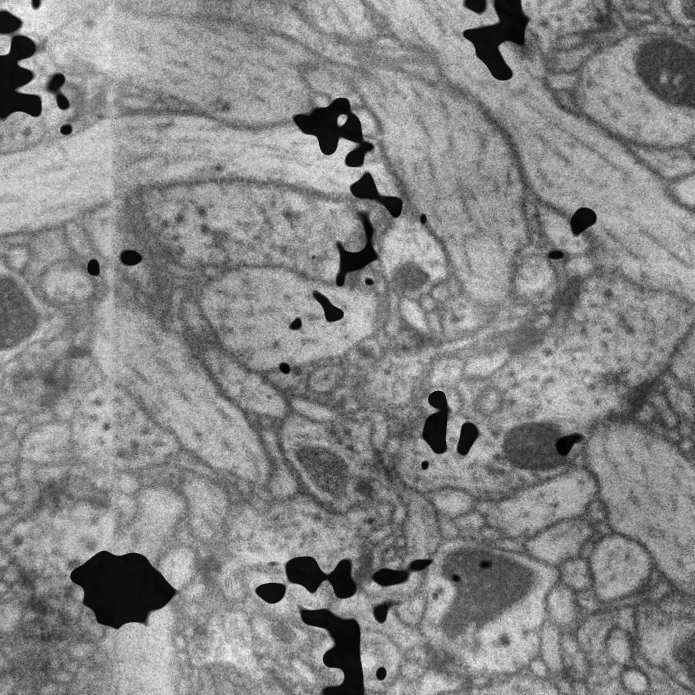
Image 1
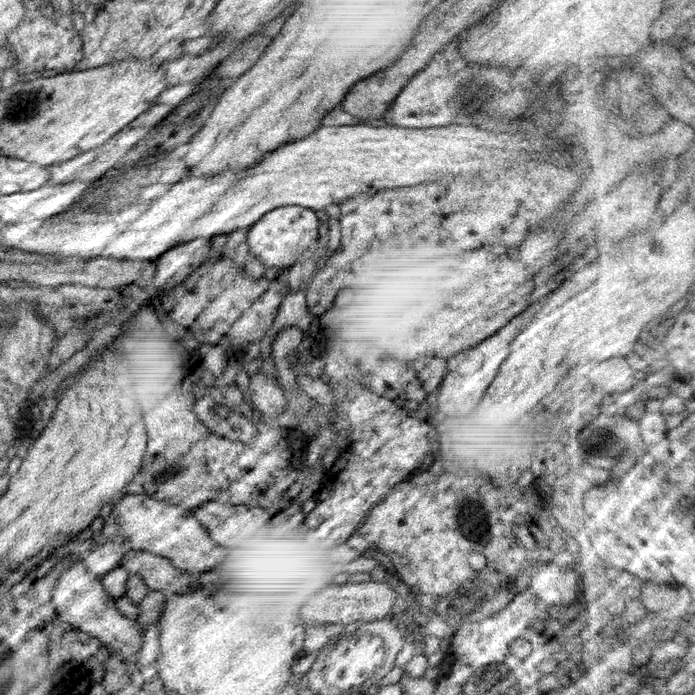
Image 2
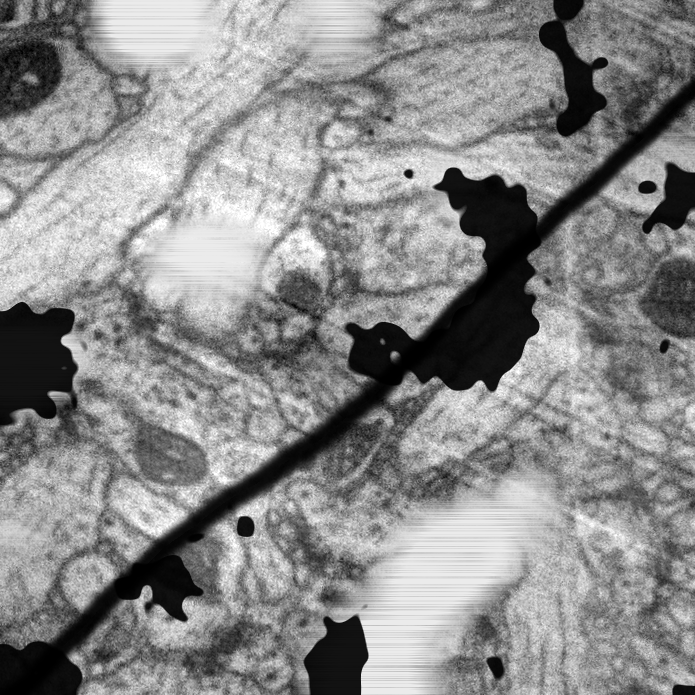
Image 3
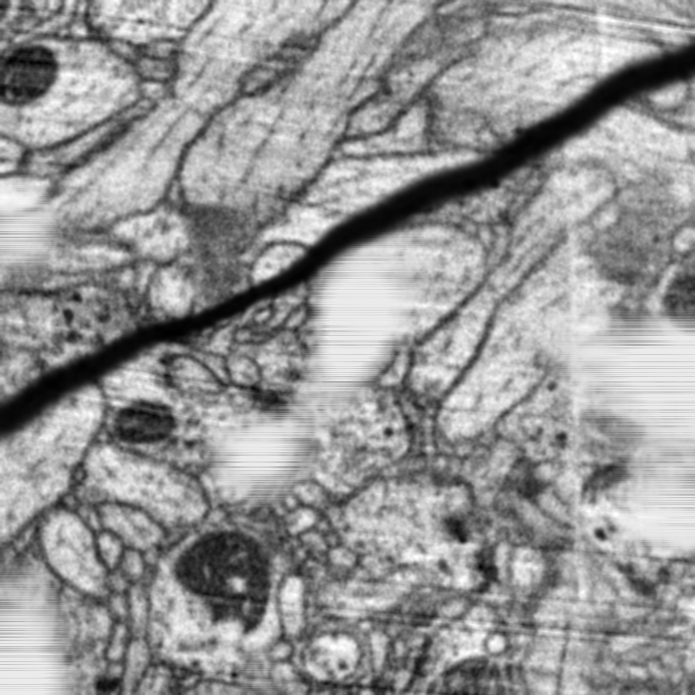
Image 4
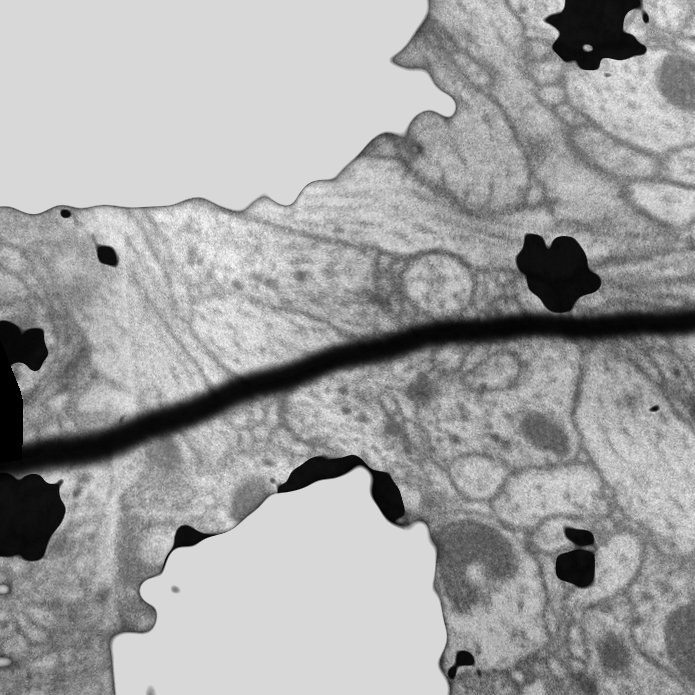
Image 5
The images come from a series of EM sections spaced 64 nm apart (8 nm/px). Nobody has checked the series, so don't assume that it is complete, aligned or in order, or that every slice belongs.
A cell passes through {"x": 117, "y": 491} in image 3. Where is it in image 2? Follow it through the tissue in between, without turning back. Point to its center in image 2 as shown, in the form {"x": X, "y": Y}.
{"x": 154, "y": 526}

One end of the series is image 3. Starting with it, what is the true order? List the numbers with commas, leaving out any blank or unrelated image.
3, 1, 4, 5, 2

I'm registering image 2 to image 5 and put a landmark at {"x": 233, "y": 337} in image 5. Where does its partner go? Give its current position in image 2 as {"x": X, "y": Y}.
{"x": 478, "y": 297}

